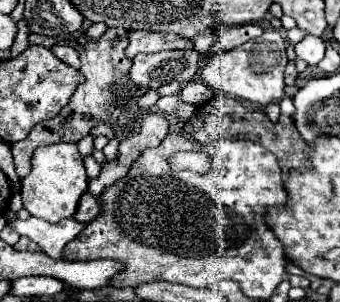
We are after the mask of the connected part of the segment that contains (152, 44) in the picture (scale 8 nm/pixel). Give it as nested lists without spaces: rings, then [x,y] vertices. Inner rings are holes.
[[[131,31],[129,47],[125,55],[133,59],[137,53],[157,53],[167,49],[193,49],[193,41],[175,33],[157,33],[157,31]]]

